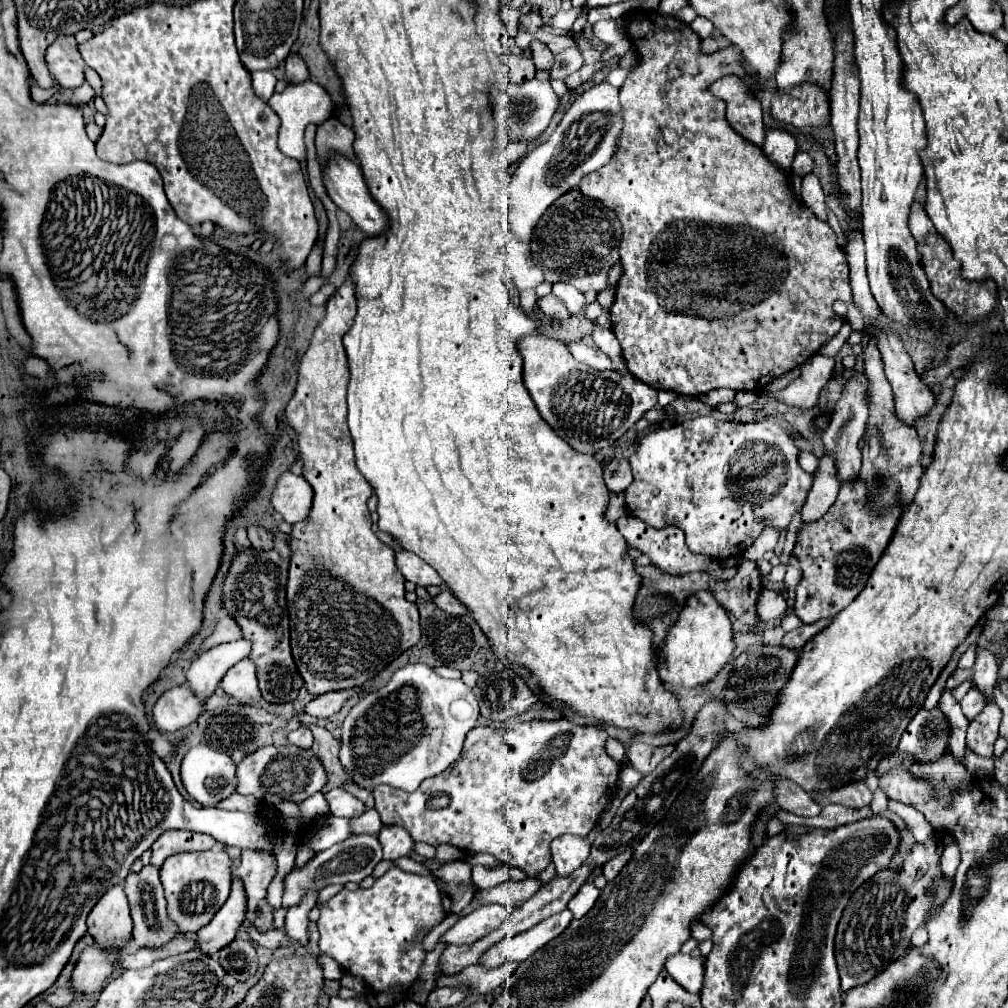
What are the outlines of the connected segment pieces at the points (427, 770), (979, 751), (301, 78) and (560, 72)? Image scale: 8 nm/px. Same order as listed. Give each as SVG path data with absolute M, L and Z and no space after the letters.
M406 665L398 669L380 691L368 693L350 709L342 723L340 763L348 779L352 779L362 789L390 785L412 793L424 779L442 773L460 757L466 733L476 727L478 715L478 701L462 679L442 679L428 665Z
M988 703L976 721L970 721L966 734L967 746L980 757L992 757L994 741L998 739L1002 711L998 705Z
M292 53L288 59L286 59L286 79L288 83L304 83L308 79L308 69L306 69L306 63L300 55Z
M576 47L556 53L554 59L556 61L554 61L552 69L550 69L552 79L566 79L568 75L572 75L574 71L578 71L584 65L584 57Z

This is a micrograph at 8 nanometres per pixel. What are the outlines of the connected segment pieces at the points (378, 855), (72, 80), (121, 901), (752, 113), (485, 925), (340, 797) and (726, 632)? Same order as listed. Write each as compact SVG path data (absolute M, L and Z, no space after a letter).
M352 835L346 841L336 843L334 847L320 851L306 867L302 869L292 869L292 873L286 877L284 881L284 895L282 895L282 905L284 907L292 907L296 903L300 903L300 899L304 897L306 891L320 891L326 885L332 883L362 883L368 875L372 875L374 867L382 861L382 845L378 841L376 835Z
M60 35L46 49L46 65L52 77L68 89L76 89L84 83L84 59L78 53L78 43L70 35Z
M120 885L108 889L88 915L88 933L104 951L126 949L132 941L132 917L126 893Z
M726 75L710 85L710 93L722 99L728 109L726 117L730 125L750 143L764 143L764 123L762 123L762 107L748 85L738 75Z
M484 905L464 915L452 929L448 929L440 941L444 945L472 945L474 941L486 937L490 931L498 929L510 911L502 905Z
M336 787L336 789L328 791L326 801L328 801L328 807L330 807L330 815L332 817L352 819L352 817L360 817L366 811L364 803L358 797L350 795L344 787Z
M692 593L676 625L672 625L672 631L668 631L666 643L660 651L658 673L662 681L672 687L702 687L724 669L734 653L734 647L734 631L728 611L712 597L712 593Z

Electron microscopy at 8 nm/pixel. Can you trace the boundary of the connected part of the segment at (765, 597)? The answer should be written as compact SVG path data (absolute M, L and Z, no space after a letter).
M768 589L762 591L760 601L758 601L758 617L762 621L772 623L772 621L784 617L786 609L788 609L788 603L786 603L786 599L782 595L778 595L774 591L768 591Z

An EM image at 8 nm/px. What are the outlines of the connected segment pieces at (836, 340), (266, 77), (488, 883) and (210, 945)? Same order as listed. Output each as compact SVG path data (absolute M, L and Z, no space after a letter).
M844 325L844 329L842 329L836 337L832 337L828 343L824 343L818 353L820 353L820 355L826 355L826 357L836 357L838 351L840 351L840 347L842 347L844 341L848 339L848 335L850 335L850 327Z
M270 71L252 73L252 87L254 87L256 95L260 95L264 101L268 101L268 97L272 97L274 85L276 85L276 77Z
M476 865L472 869L472 881L478 889L488 889L488 887L496 887L496 885L502 885L504 881L510 879L510 873L508 873L508 865L498 865L494 869L490 867L484 867L484 865Z
M232 881L232 893L214 919L196 933L196 947L204 955L216 955L220 949L236 939L236 933L244 921L244 889L240 881Z

